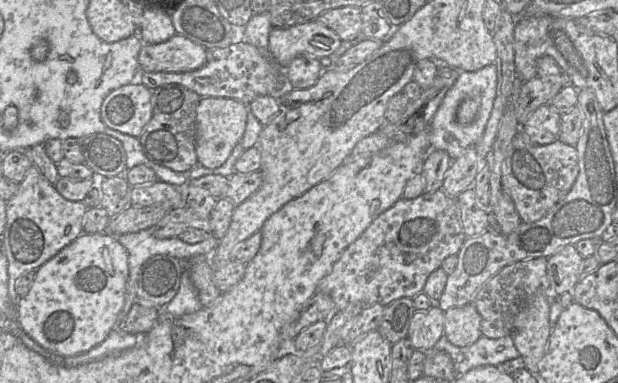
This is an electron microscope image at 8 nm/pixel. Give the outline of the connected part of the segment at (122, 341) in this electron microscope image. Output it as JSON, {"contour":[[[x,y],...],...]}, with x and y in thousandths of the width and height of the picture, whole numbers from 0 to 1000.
{"contour":[[[183,856],[165,896],[141,919],[120,930],[100,930],[74,914],[34,859],[31,859],[28,877],[47,911],[63,922],[87,950],[107,958],[121,958],[163,940],[173,930],[188,927],[222,901],[220,872],[184,862]]]}

